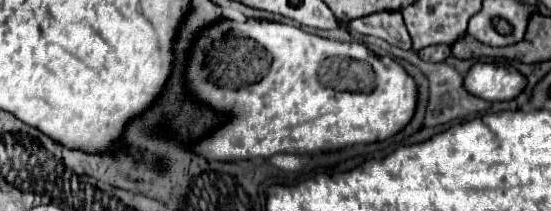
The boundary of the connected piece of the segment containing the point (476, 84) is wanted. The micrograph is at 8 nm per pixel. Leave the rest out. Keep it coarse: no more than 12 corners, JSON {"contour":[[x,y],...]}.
{"contour":[[476,63],[466,89],[486,101],[516,99],[528,79],[512,65]]}

